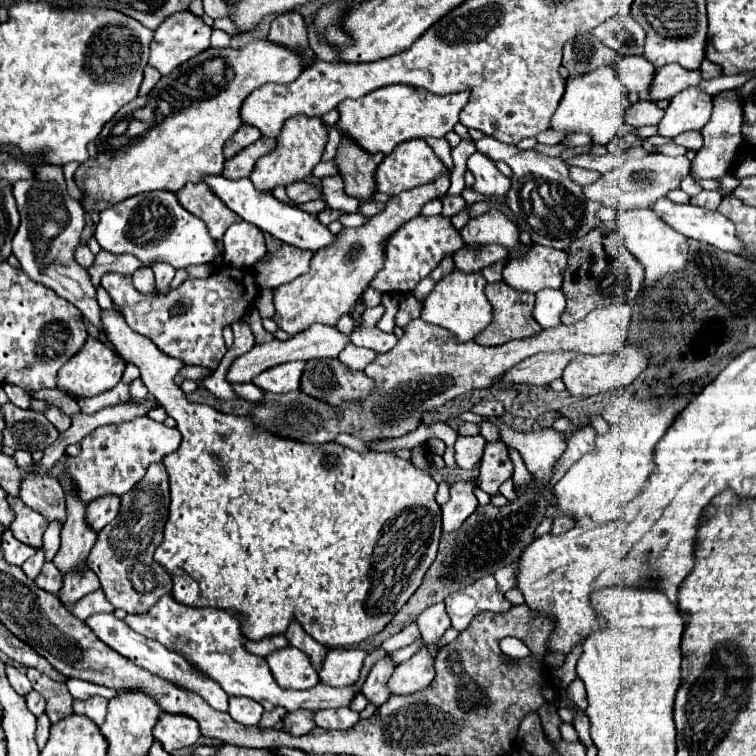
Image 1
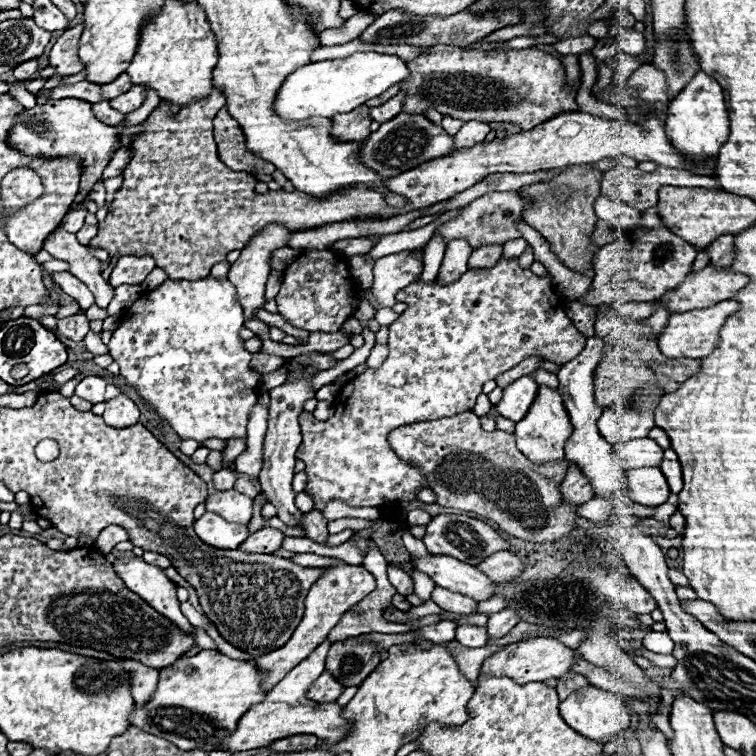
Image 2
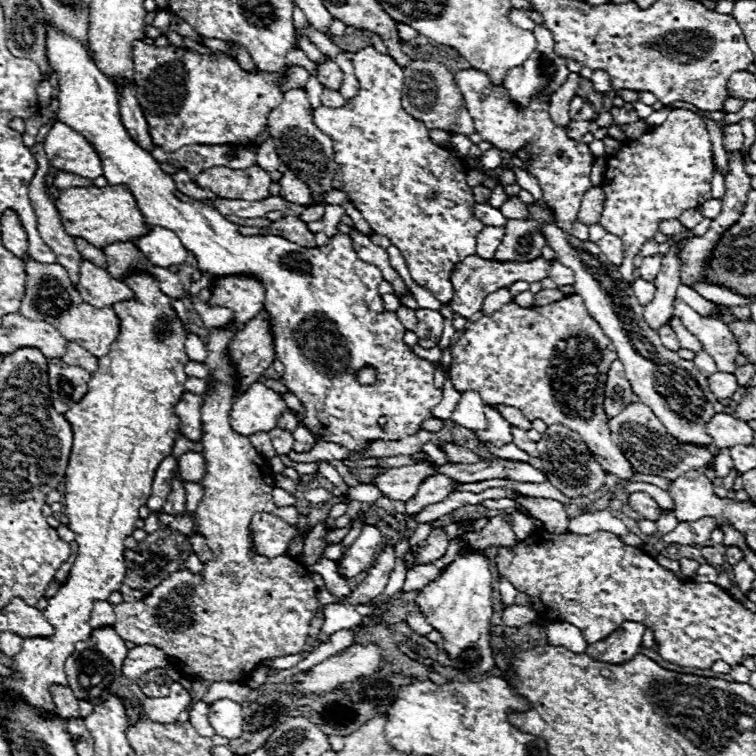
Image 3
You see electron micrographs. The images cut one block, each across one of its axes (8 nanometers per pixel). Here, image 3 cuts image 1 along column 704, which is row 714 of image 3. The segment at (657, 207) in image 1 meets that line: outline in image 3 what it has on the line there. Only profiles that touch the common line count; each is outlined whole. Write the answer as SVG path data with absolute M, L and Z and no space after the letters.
M222 698L210 704L210 724L216 730L218 736L224 736L228 740L240 738L242 728L244 728L244 716L242 716L242 706L234 700Z

